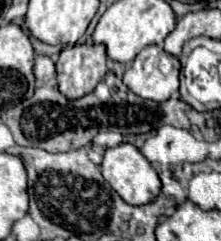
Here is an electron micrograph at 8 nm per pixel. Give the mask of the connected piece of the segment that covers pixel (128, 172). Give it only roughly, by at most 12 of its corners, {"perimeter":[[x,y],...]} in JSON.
{"perimeter":[[130,143],[102,155],[102,175],[130,205],[160,193],[150,161]]}

